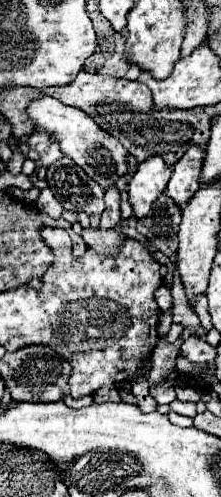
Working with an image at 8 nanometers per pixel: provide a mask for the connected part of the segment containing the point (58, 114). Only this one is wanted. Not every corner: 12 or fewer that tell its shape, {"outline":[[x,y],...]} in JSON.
{"outline":[[52,97],[28,105],[38,129],[102,189],[128,173],[128,151],[84,111]]}

